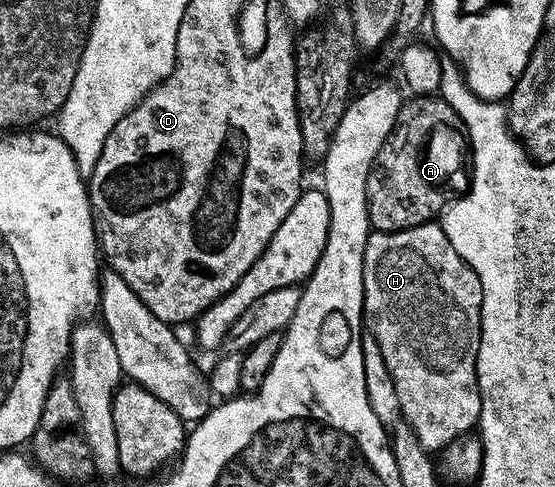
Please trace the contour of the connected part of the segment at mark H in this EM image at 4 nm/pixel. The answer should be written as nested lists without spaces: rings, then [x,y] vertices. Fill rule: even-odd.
[[[431,222],[399,232],[371,231],[362,259],[364,302],[368,328],[384,356],[395,383],[401,419],[427,450],[443,450],[477,425],[482,409],[478,389],[478,351],[482,341],[480,278],[452,250],[441,223]]]

